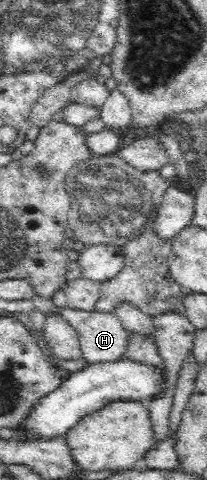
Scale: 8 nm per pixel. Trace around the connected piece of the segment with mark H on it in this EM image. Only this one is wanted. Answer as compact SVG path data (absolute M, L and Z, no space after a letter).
M65 307L58 313L77 332L82 357L88 364L123 359L130 333L114 312Z

